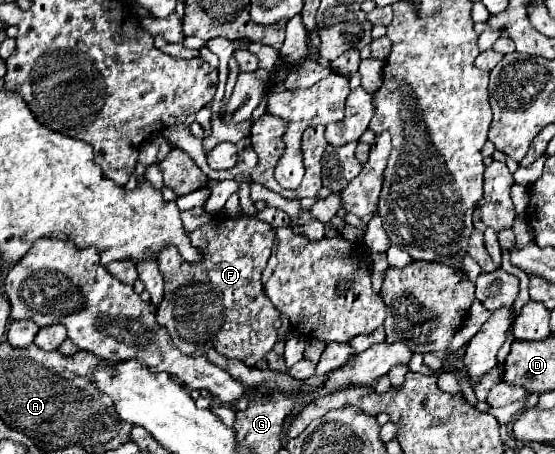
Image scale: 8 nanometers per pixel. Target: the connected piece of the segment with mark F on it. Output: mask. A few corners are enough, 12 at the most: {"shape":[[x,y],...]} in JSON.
{"shape":[[213,215],[203,251],[157,259],[157,323],[187,355],[253,367],[281,315],[261,285],[273,227]]}

